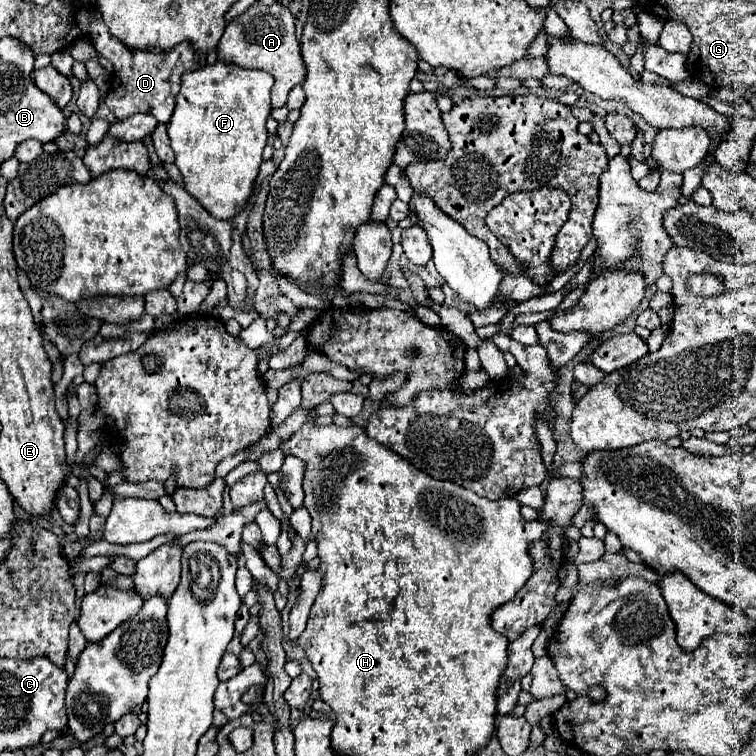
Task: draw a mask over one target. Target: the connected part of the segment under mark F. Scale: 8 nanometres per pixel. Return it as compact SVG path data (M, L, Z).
M226 61L182 75L168 137L176 153L176 167L184 177L184 189L216 219L238 215L252 193L268 139L266 119L272 111L272 83L274 79L266 71L236 67Z

